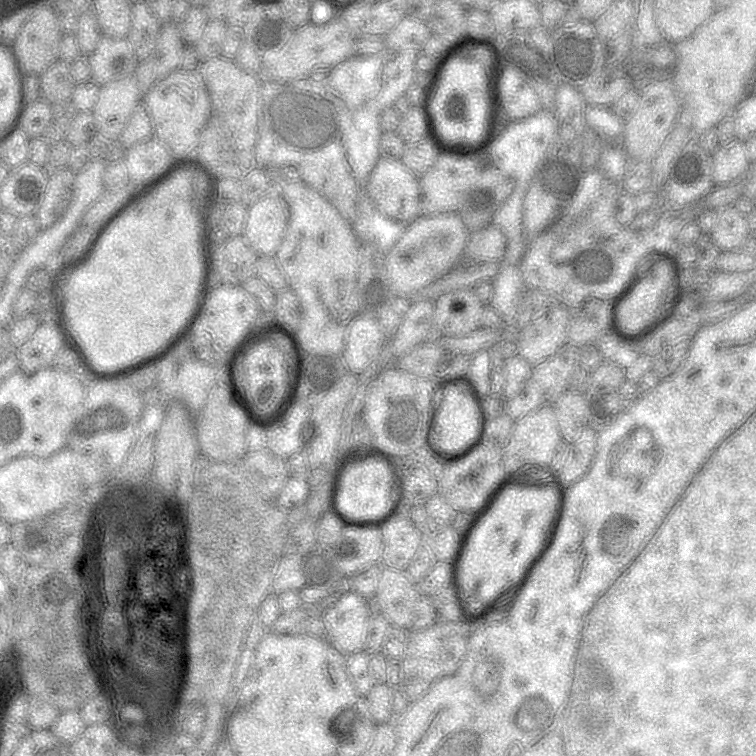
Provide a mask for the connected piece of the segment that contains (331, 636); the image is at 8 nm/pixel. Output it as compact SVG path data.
M354 592L323 615L329 642L344 655L365 651L369 619L364 598Z

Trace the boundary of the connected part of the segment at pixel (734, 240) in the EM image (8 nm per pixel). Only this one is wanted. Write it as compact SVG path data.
M733 206L718 211L718 223L711 233L713 245L721 252L740 250L750 235L746 216Z

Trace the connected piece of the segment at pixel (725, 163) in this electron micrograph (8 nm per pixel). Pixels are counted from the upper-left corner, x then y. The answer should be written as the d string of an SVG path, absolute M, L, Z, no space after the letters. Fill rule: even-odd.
M735 139L725 145L721 145L712 153L713 180L716 186L723 186L743 176L751 165L751 161L745 150L745 141Z

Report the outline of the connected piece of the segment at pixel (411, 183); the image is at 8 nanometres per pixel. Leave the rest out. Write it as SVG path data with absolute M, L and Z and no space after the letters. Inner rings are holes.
M380 157L375 167L373 168L368 183L367 191L370 198L386 217L397 220L404 223L413 222L417 216L422 216L421 213L421 188L419 184L419 178L413 174L401 160L392 160L384 157Z

